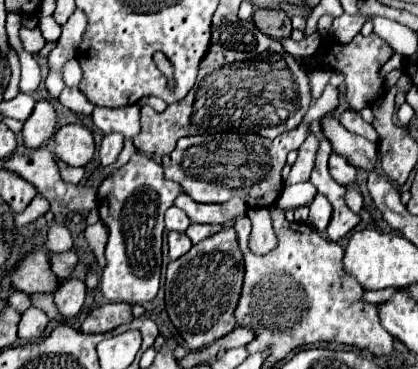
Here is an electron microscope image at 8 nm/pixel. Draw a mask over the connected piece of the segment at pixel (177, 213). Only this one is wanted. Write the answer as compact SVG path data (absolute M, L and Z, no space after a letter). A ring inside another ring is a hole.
M170 207L170 209L166 211L166 229L168 229L168 231L184 233L184 231L188 229L188 225L190 225L190 219L188 219L188 215L186 215L182 209Z

